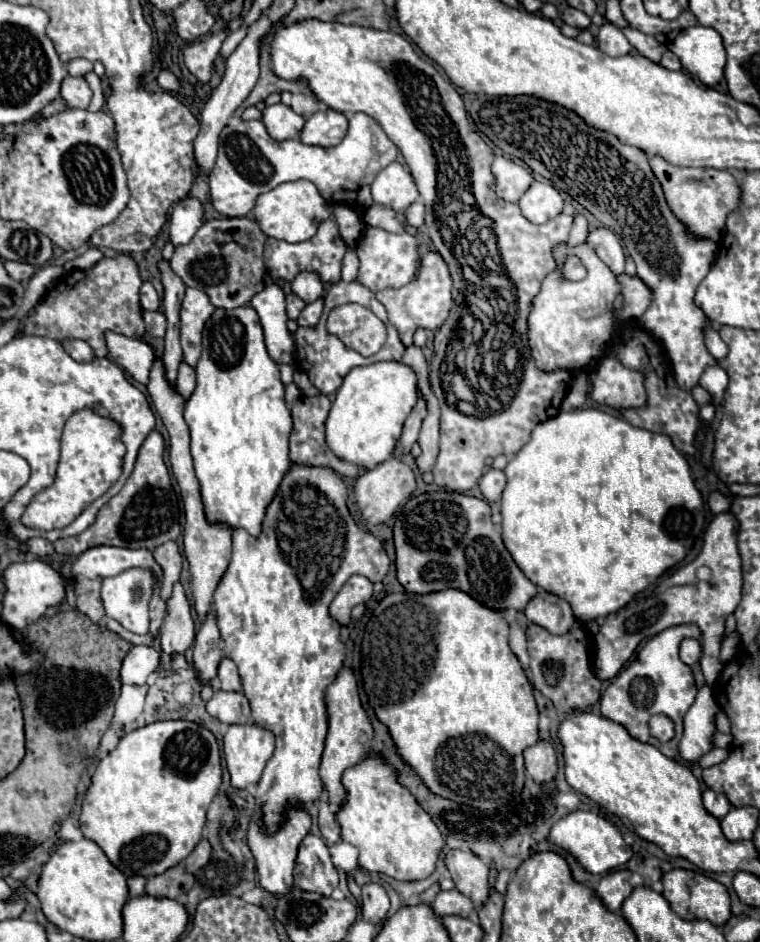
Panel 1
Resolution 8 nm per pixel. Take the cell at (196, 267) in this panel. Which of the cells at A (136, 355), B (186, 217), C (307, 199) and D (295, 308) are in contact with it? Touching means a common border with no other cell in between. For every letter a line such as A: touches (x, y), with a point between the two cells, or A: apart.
A: apart
B: touches (192, 237)
C: touches (259, 226)
D: apart

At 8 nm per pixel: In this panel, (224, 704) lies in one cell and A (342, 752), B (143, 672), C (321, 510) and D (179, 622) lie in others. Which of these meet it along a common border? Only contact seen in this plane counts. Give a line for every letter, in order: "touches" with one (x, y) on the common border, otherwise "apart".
A: apart
B: apart
C: touches (249, 704)
D: apart

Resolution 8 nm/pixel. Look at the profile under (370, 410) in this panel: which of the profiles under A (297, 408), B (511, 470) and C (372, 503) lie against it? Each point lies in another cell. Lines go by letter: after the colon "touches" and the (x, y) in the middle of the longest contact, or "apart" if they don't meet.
A: touches (330, 447)
B: apart
C: touches (378, 463)

